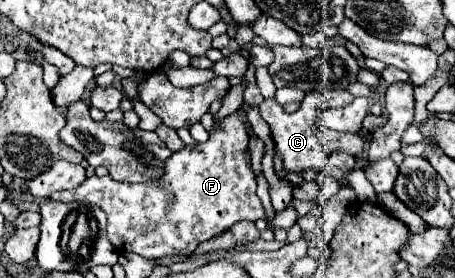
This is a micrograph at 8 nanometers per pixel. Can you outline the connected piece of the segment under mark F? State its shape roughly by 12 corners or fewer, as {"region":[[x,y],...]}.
{"region":[[244,113],[166,161],[158,183],[88,177],[52,201],[98,205],[108,239],[190,255],[264,219]]}

